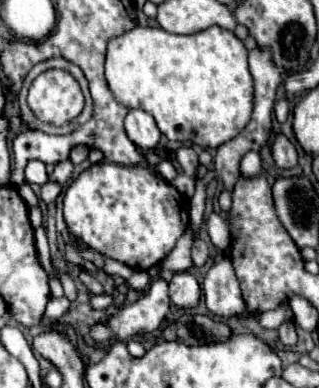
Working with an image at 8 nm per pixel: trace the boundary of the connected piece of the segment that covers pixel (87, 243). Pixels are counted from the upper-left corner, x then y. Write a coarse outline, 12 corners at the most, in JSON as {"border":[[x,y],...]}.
{"border":[[96,163],[66,189],[78,245],[136,271],[188,227],[148,167]]}

